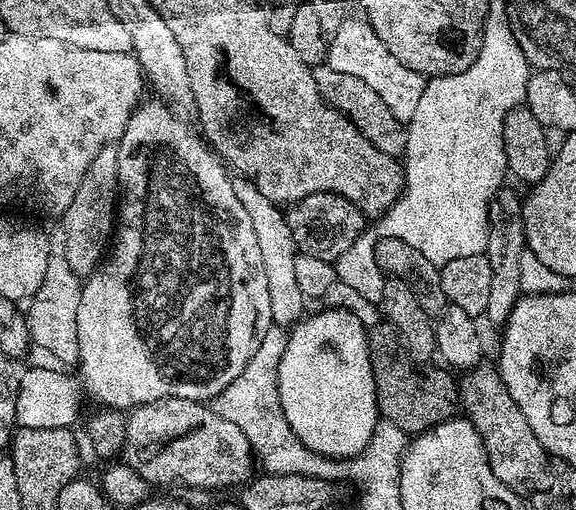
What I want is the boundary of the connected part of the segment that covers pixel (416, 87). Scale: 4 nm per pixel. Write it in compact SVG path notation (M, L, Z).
M346 17L345 22L339 24L339 32L335 32L329 38L328 65L338 72L359 76L369 87L375 88L395 117L409 119L415 112L415 107L419 105L419 96L423 96L425 91L426 75L399 64L399 60L395 60L395 56L387 52L387 44L383 44L383 40L375 36L369 23L360 17L357 18Z

